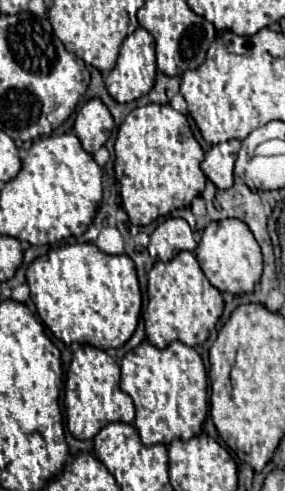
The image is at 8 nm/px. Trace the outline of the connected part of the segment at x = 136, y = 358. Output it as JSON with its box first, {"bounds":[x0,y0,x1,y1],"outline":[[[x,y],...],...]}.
{"bounds":[120,341,208,445],"outline":[[[148,341],[140,343],[122,359],[120,389],[134,401],[134,427],[144,445],[170,445],[176,439],[188,441],[202,431],[208,415],[208,383],[204,363],[192,347],[180,341],[172,341],[166,349],[158,349]]]}

